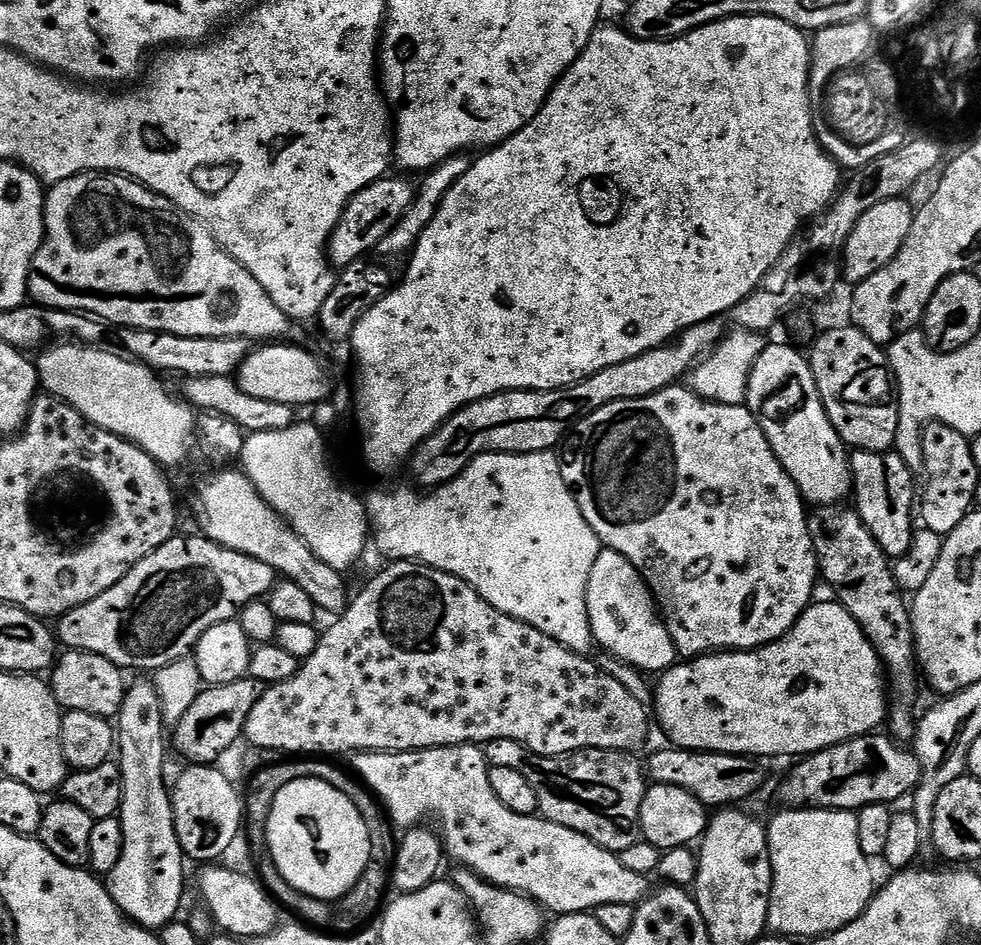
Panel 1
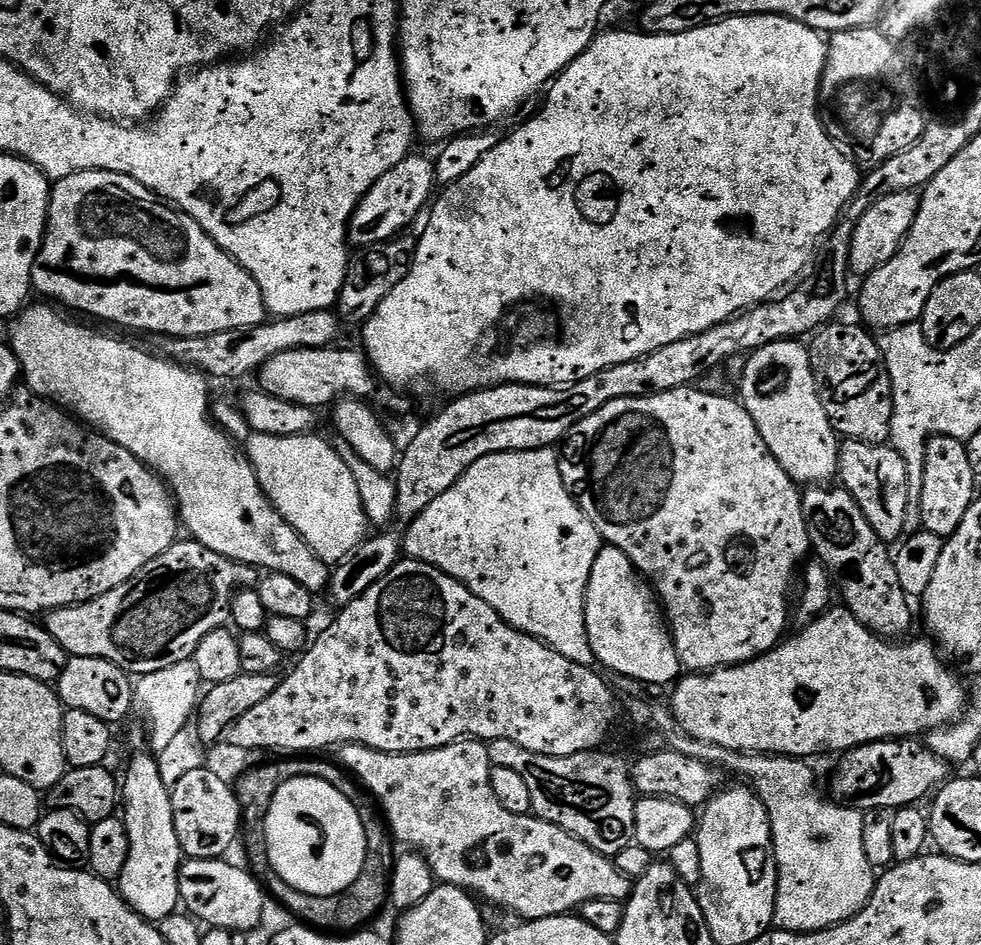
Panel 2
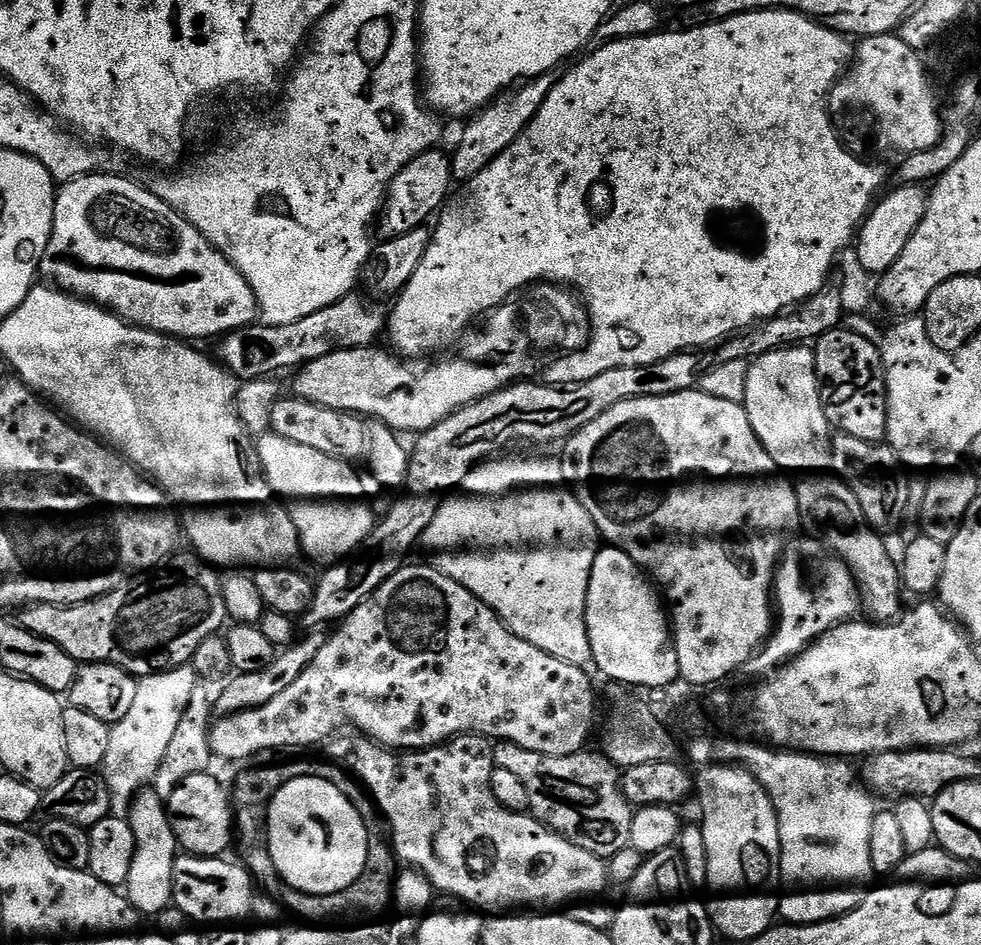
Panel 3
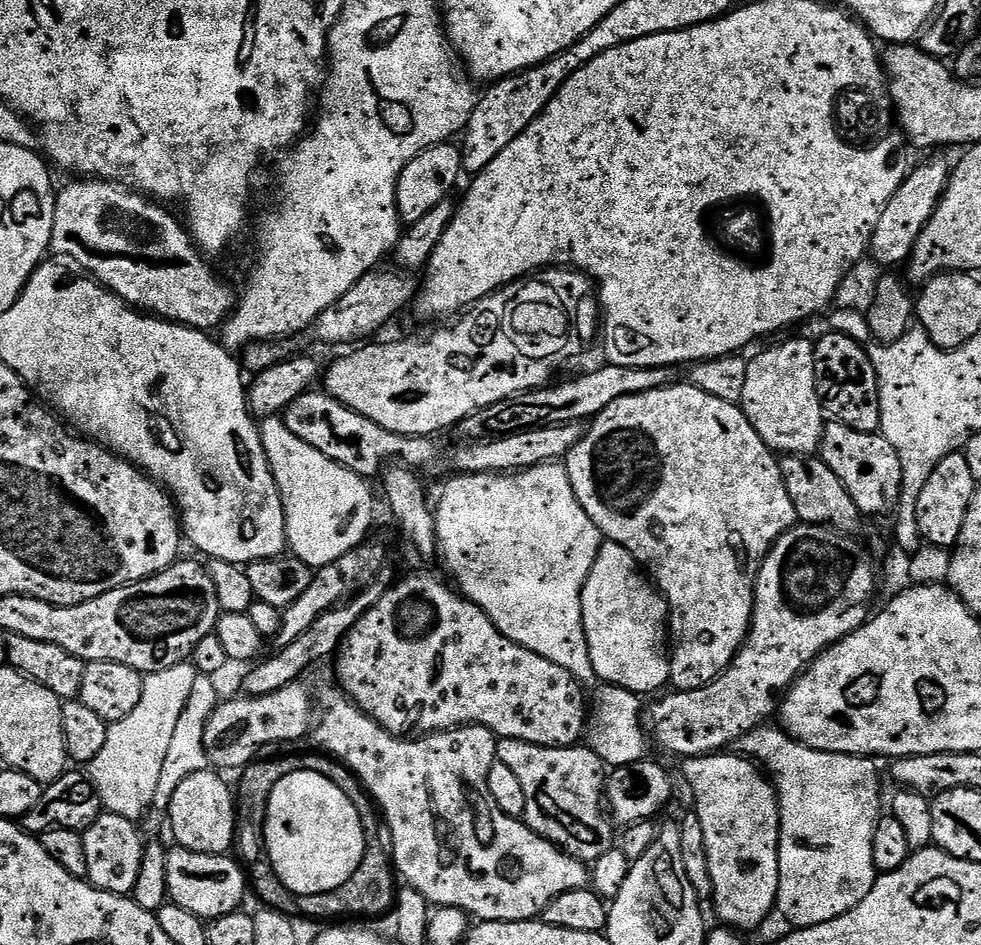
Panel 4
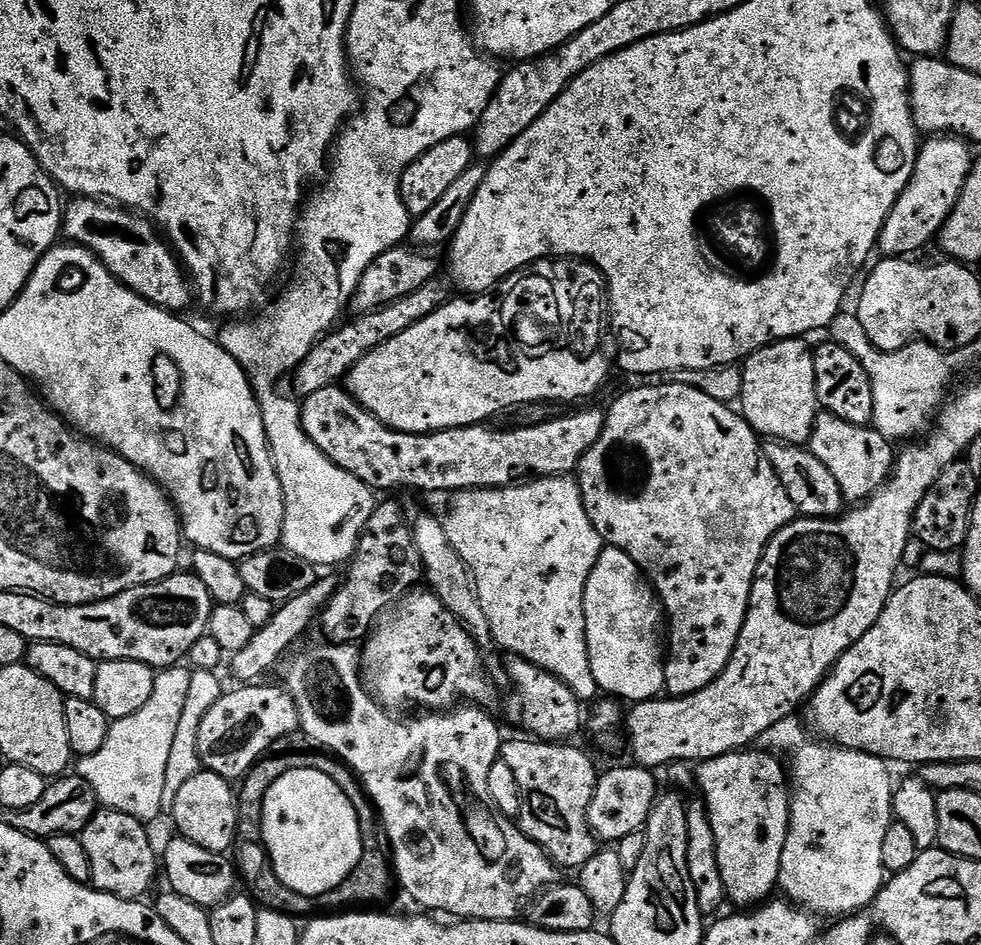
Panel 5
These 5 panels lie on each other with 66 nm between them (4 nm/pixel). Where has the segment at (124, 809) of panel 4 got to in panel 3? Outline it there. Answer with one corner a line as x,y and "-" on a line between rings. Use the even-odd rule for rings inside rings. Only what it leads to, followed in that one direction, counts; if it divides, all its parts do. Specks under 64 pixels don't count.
191,663
165,672
141,676
136,681
138,694
134,698
126,718
111,725
110,746
102,765
102,775
117,801
131,801
137,792
147,789
156,777
158,766
170,742
174,739
178,722
190,706
190,697
198,687
198,677

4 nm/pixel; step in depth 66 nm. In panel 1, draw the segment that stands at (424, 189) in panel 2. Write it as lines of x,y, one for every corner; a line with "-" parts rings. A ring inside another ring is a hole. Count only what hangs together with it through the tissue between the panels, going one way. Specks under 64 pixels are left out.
389,175
383,180
376,180
370,186
366,186
344,207
344,213
340,219
340,225
334,230
332,239
328,242
327,257
333,269
339,270
350,266
350,262
365,259
369,254
376,252
378,242
398,226
398,222
406,214
406,210
412,205
412,199
416,197
416,188
403,175

